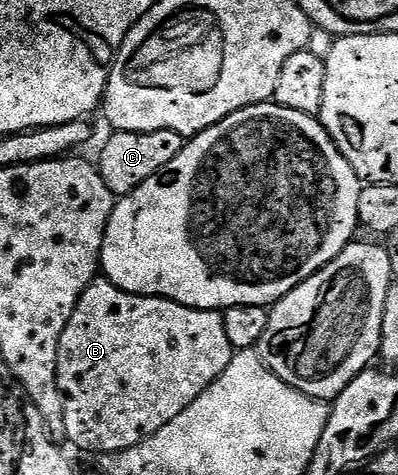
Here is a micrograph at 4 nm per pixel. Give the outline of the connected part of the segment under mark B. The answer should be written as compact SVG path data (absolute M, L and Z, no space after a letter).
M105 277L96 278L77 301L77 309L73 309L73 317L69 317L69 325L65 325L65 333L61 333L59 342L57 385L63 394L63 420L65 421L63 435L73 446L80 447L83 451L92 451L96 457L133 449L149 437L153 437L157 429L165 429L165 425L169 425L173 417L189 409L189 405L193 405L193 401L197 401L197 397L201 397L201 393L205 393L205 389L209 389L209 385L213 385L213 381L217 381L217 377L225 373L232 354L233 348L225 333L225 321L220 312L186 307L175 299L159 299L156 295L134 295L128 291L122 291L120 287L113 285Z

